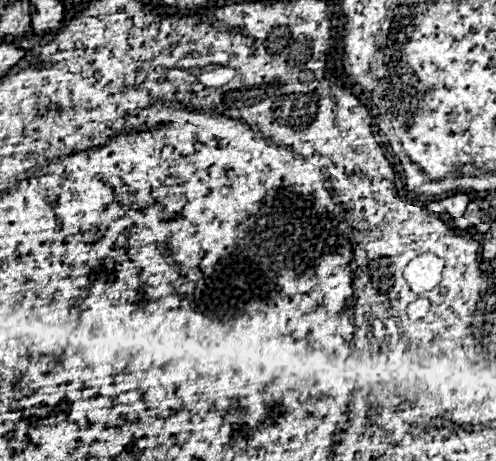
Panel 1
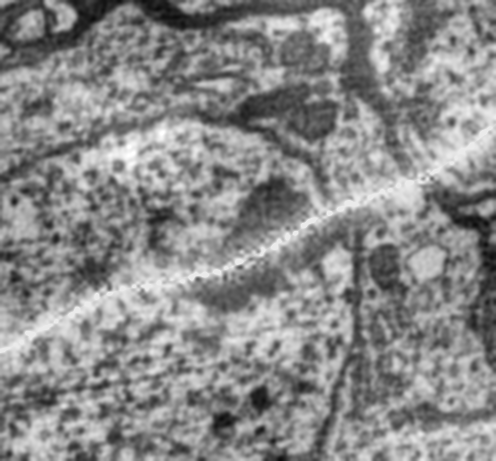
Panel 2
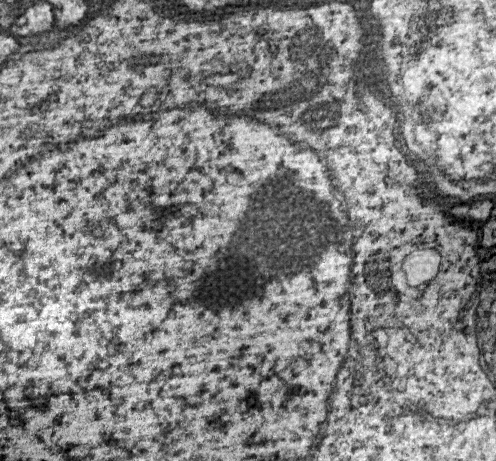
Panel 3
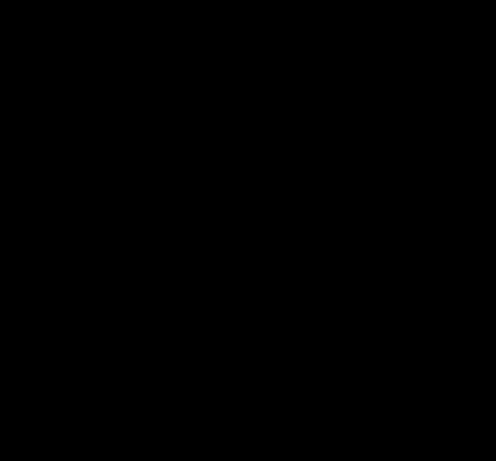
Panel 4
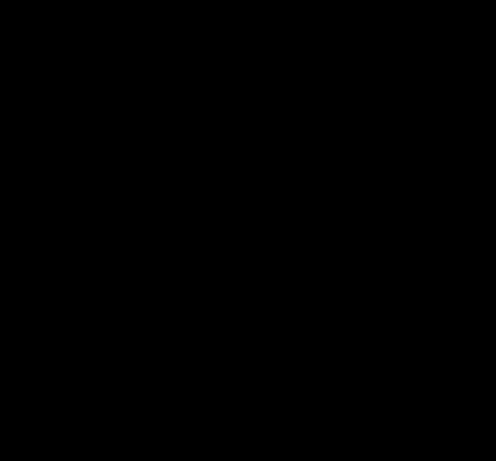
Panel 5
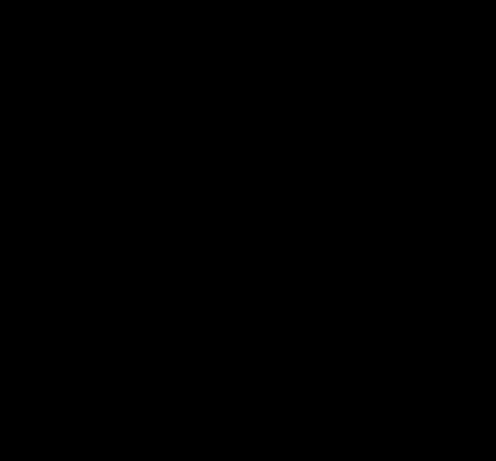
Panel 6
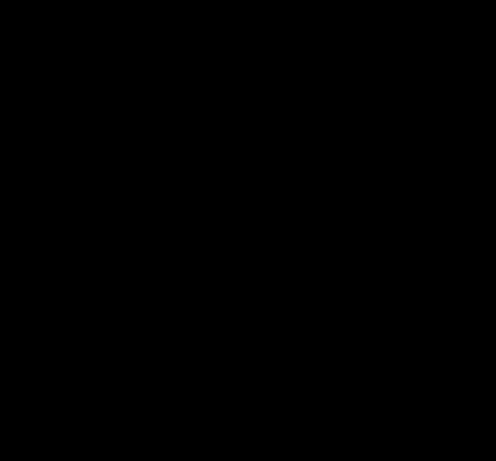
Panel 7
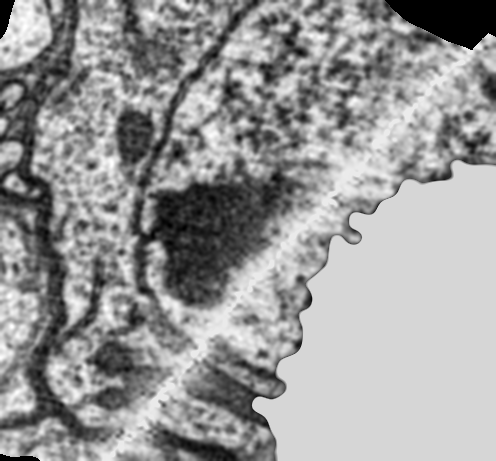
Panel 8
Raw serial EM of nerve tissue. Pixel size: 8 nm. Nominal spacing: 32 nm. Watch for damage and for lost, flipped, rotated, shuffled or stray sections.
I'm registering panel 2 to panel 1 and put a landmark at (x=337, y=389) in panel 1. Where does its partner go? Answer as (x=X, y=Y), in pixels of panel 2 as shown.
(x=320, y=383)

